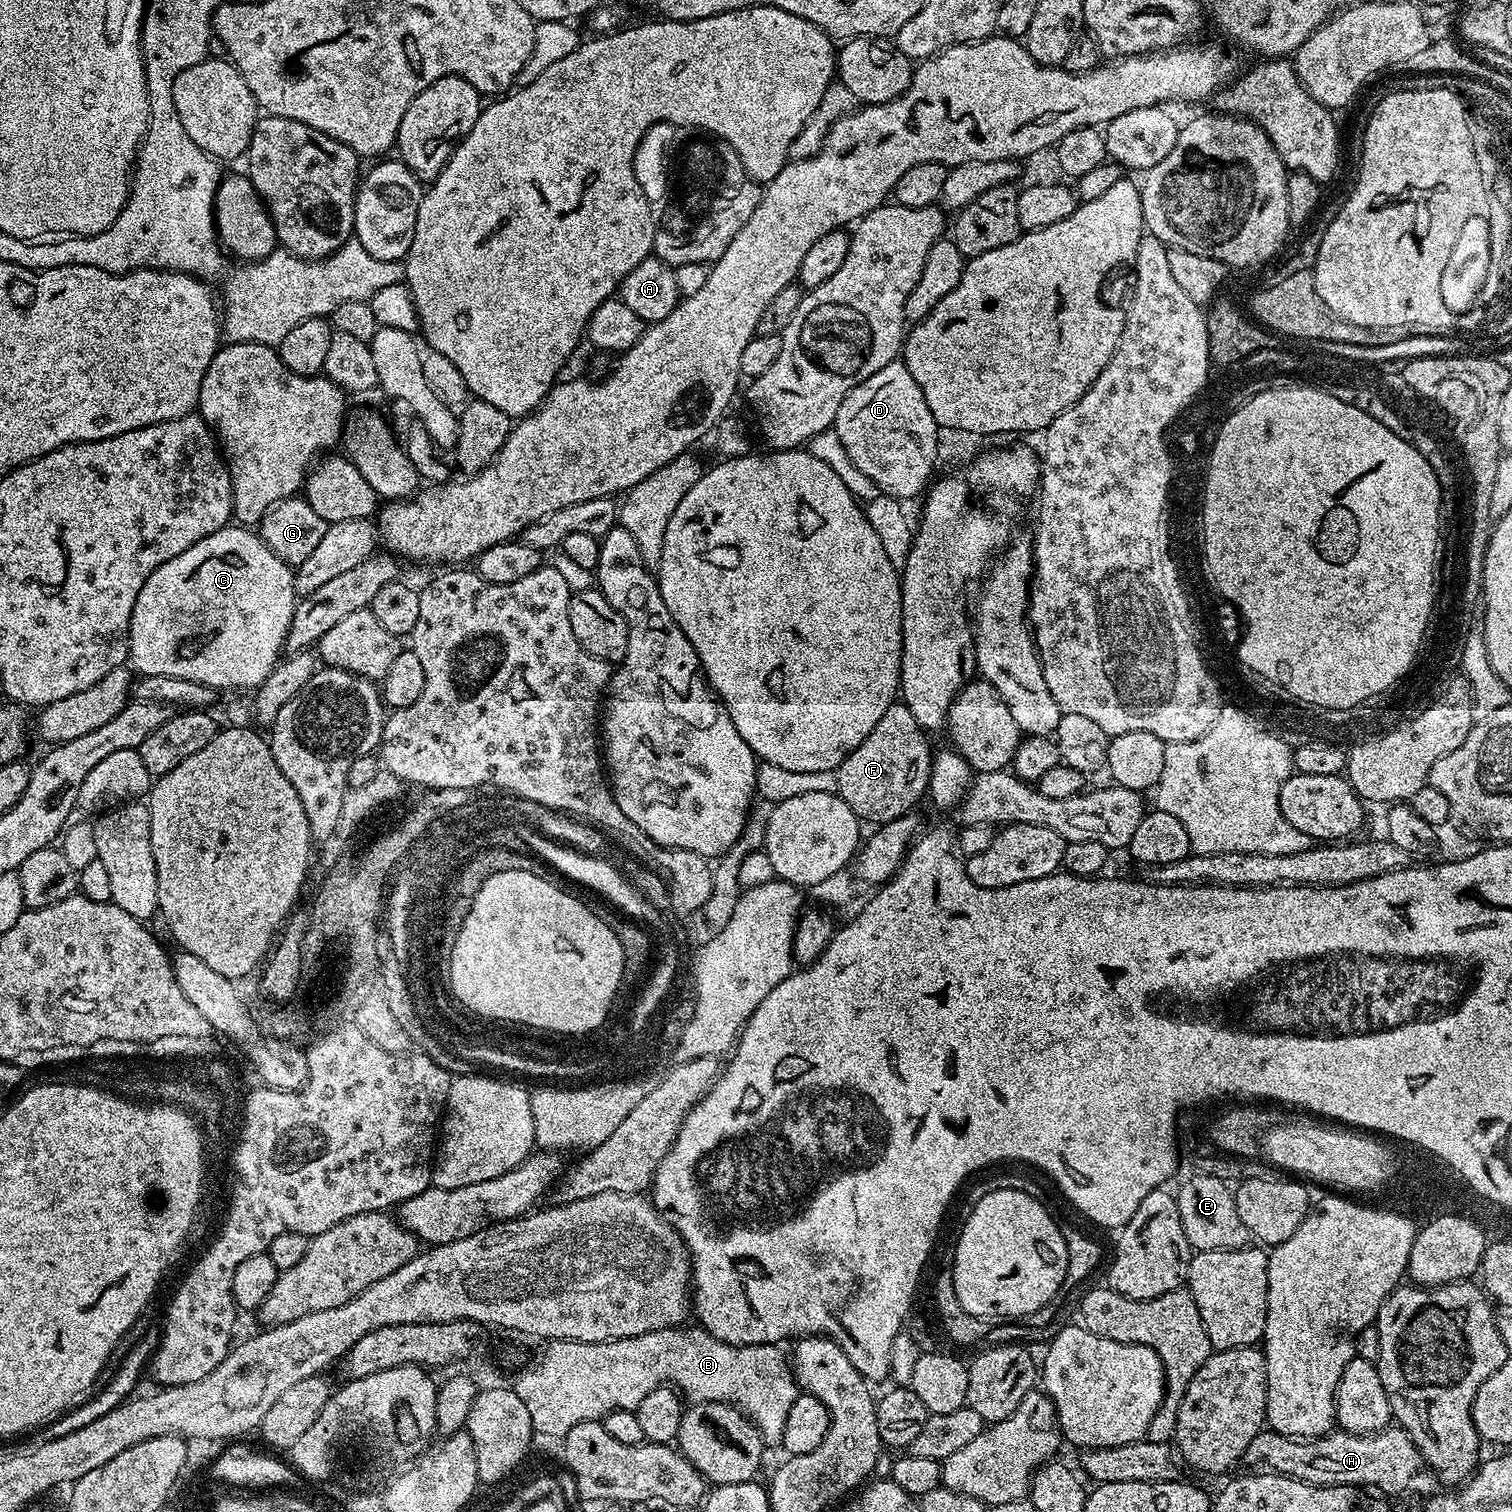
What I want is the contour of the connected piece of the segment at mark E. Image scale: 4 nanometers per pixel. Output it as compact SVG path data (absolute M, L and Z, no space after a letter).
M1193 1175L1175 1193L1182 1230L1196 1252L1213 1252L1219 1248L1242 1248L1250 1237L1242 1217L1238 1215L1236 1193L1223 1179L1214 1176Z

